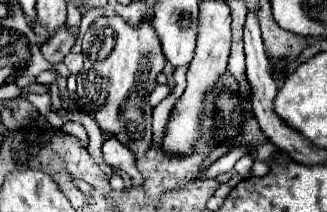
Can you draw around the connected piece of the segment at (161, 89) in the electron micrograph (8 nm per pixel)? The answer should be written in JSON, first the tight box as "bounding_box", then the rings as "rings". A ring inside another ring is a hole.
{"bounding_box":[149,84,169,108],"rings":[[[155,84],[155,90],[149,94],[149,104],[155,108],[165,96],[169,96],[169,84]]]}

